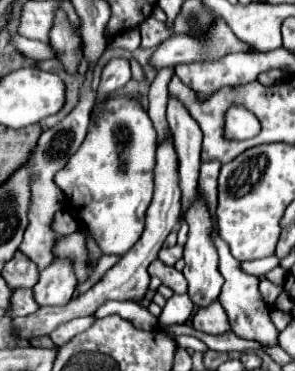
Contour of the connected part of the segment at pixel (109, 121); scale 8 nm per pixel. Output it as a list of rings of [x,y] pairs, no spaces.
[[[119,94],[107,98],[103,106],[93,108],[91,124],[87,130],[87,138],[67,160],[67,166],[55,174],[55,184],[65,194],[65,208],[71,212],[75,220],[89,228],[93,240],[99,244],[103,254],[117,254],[123,256],[143,234],[145,226],[145,212],[153,198],[153,180],[155,180],[155,150],[157,150],[157,130],[141,106],[137,98],[131,94]]]

